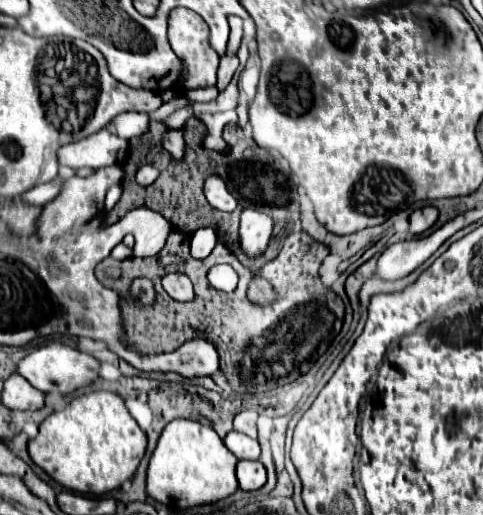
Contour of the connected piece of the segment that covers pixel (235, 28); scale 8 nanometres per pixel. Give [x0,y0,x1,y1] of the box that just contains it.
[228,16,242,52]

